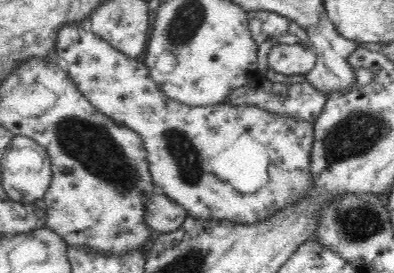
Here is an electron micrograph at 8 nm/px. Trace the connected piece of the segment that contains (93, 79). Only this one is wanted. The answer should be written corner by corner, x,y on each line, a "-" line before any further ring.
89,18
82,22
61,25
56,40
56,58
67,62
71,80
101,114
134,130
143,139
153,184
185,208
189,216
251,224
299,200
312,185
310,150
314,139
313,120
301,122
271,114
258,106
219,103
192,107
169,100
149,75
149,67
143,60
124,55
94,34

